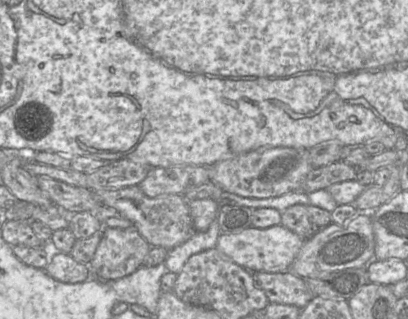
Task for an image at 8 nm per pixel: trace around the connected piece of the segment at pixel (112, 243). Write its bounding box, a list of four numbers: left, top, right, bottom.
[89,226,151,281]

